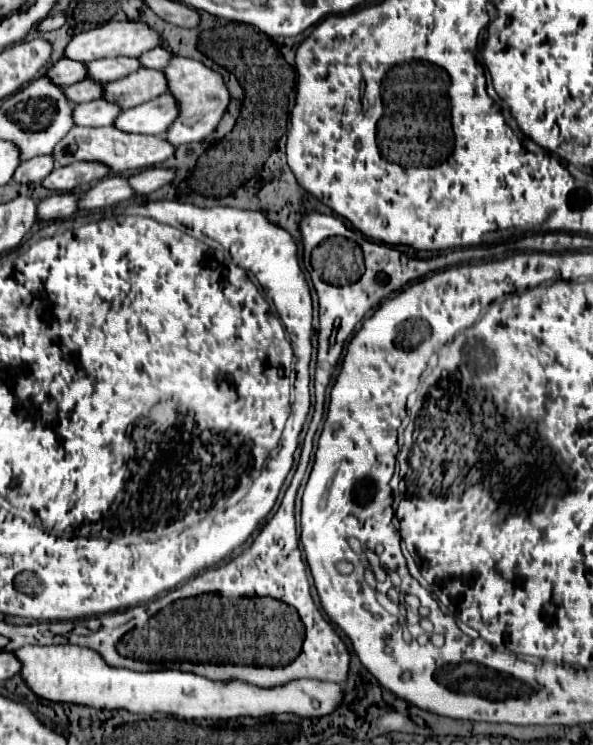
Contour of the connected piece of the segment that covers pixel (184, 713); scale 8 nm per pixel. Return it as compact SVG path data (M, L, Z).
M25 645L15 651L21 659L19 675L23 683L41 699L55 703L75 703L95 709L125 709L137 715L151 713L171 713L183 719L237 719L237 717L267 717L279 713L293 713L297 717L319 719L331 715L345 697L345 689L329 681L297 679L293 683L261 689L249 683L215 683L205 677L183 673L183 671L153 671L137 673L129 669L109 667L101 655L85 647L61 645L61 647L41 647Z

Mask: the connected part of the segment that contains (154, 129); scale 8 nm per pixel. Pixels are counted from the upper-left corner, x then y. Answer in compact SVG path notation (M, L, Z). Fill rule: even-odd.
M165 93L141 107L121 111L113 125L125 133L163 137L173 117L177 117L177 103L169 93Z

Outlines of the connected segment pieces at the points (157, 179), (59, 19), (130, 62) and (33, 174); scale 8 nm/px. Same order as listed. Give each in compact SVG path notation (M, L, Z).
M145 169L141 173L135 173L127 179L129 187L135 191L135 195L147 195L157 191L159 187L163 187L165 183L169 183L175 177L175 171L171 169Z
M57 15L57 17L47 17L37 25L37 31L53 31L59 29L65 23L65 15Z
M129 57L97 59L93 63L87 63L87 77L97 83L109 83L109 81L121 79L137 69L139 69L137 59L129 59Z
M41 155L37 159L29 159L21 163L13 175L13 181L21 185L41 183L51 171L53 171L53 159L49 159L49 155Z

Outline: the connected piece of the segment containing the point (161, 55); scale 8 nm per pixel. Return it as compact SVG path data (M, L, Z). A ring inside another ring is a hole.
M155 47L155 49L149 49L145 55L141 55L139 63L145 69L165 69L169 59L171 59L169 51L165 51L163 47Z

